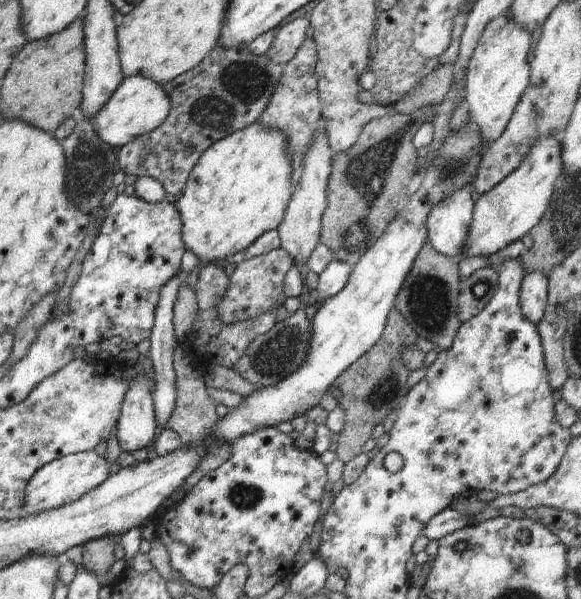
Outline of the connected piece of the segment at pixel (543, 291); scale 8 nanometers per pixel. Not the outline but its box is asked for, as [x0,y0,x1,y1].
[519,272,548,325]

